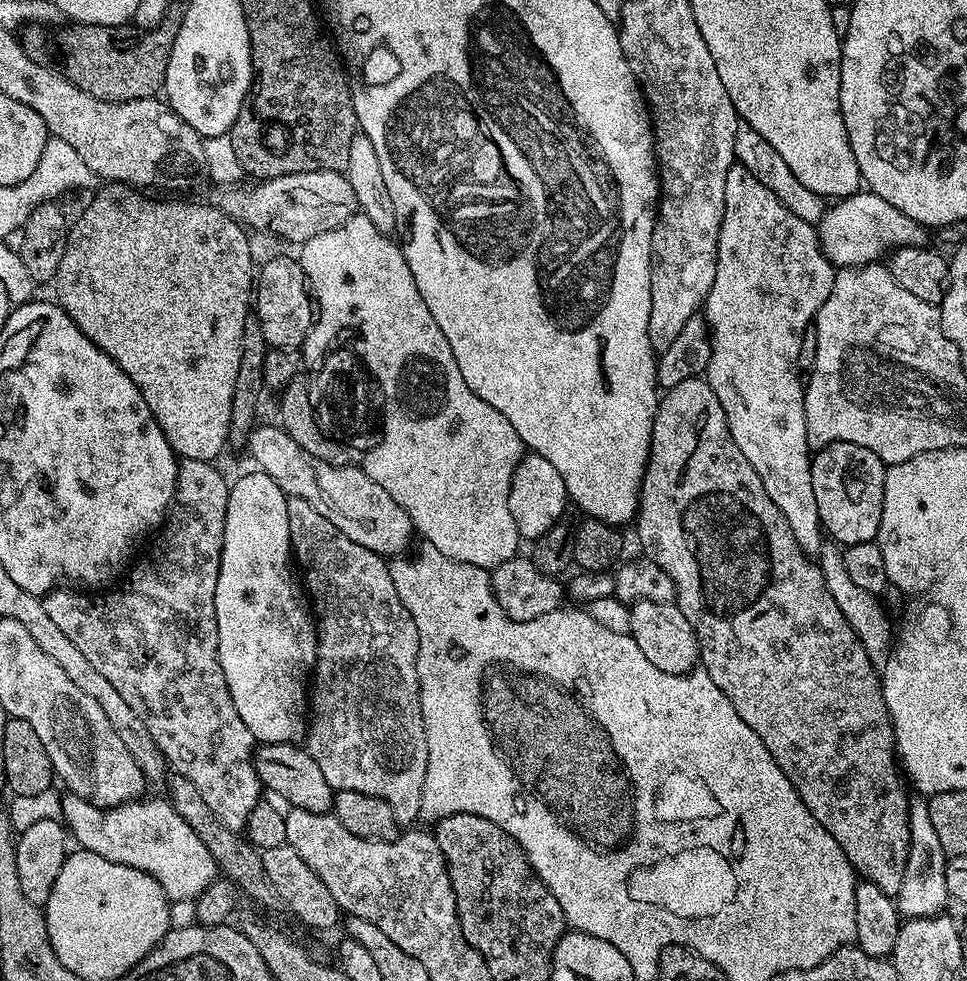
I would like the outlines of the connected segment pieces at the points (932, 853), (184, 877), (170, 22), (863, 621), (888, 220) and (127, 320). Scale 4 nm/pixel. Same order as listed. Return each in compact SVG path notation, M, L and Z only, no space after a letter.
M916 794L908 801L908 821L910 822L910 846L906 854L906 870L902 874L902 890L894 897L896 909L901 917L909 920L939 916L950 904L946 888L946 866L948 853L942 850L942 841L938 838L934 826L930 823L930 810L925 797Z
M71 794L65 795L61 802L61 813L63 823L67 831L77 840L79 847L85 852L93 852L110 862L118 862L122 866L130 866L150 874L158 886L162 886L165 896L169 901L193 900L204 893L204 889L211 886L213 880L217 879L218 869L210 850L202 846L202 838L194 834L194 830L185 820L177 814L167 799L130 800L127 804L119 804L117 808L99 808L90 801L83 800Z
M173 2L157 28L140 34L136 40L136 61L125 72L123 31L110 26L73 23L68 26L72 28L60 28L53 36L43 32L40 29L43 27L32 26L27 29L29 32L22 36L22 43L26 54L30 54L30 58L34 58L34 62L39 64L48 64L51 56L56 55L55 67L63 72L67 80L74 82L78 90L94 98L119 104L131 100L151 100L161 91L164 83L170 50L174 46L174 38L178 38L184 10L183 3Z
M835 542L821 543L818 563L820 572L824 575L826 590L830 590L830 598L838 602L838 610L842 610L842 618L846 618L846 622L850 622L850 630L858 634L858 642L862 642L862 650L866 650L866 658L875 668L883 670L886 662L890 662L894 643L894 624L888 621L883 606L879 604L878 596L862 590L847 574L841 545Z
M861 190L853 196L846 197L845 200L838 201L833 208L831 205L818 225L820 248L824 251L824 257L837 269L863 268L865 264L877 263L881 258L895 252L897 248L925 247L929 243L927 235L929 236L929 233L924 225L914 222L914 218L906 218L902 210L897 210L895 206L890 206L890 202L878 198L878 194L867 190Z
M115 182L109 183L101 187L95 193L96 201L81 214L77 220L71 221L68 230L68 241L66 242L66 254L62 254L62 266L58 266L58 274L54 281L56 287L55 299L66 314L70 314L70 318L74 322L74 326L78 326L78 330L82 330L82 334L86 334L86 338L90 338L90 342L94 342L94 346L98 346L98 350L102 350L112 361L128 375L130 382L134 382L134 386L138 386L138 390L142 390L142 398L146 398L146 406L150 406L150 414L154 414L154 418L158 422L158 426L162 426L162 434L166 434L166 442L170 442L170 446L175 450L177 457L185 460L206 460L215 461L216 455L228 444L228 431L230 430L230 410L234 402L234 382L238 379L238 362L242 362L242 334L246 322L250 318L250 305L254 300L254 264L252 268L252 244L248 241L249 233L245 231L239 222L231 220L229 216L219 206L212 208L208 204L163 204L160 200L151 200L151 195L141 194L135 187L125 186Z

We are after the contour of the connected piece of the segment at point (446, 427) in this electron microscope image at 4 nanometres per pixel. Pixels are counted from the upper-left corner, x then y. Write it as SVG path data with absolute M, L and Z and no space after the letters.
M357 214L342 226L310 238L299 252L298 259L318 309L311 335L326 342L332 340L332 332L337 332L338 326L356 324L364 332L364 356L368 356L368 364L376 368L376 376L384 380L384 392L388 392L388 437L365 451L364 472L410 514L413 529L424 535L423 543L434 546L446 558L491 570L517 555L522 537L514 518L510 518L508 495L516 467L526 455L524 443L518 438L518 430L494 406L482 402L466 386L462 370L454 362L454 350L450 350L450 342L446 342L446 334L440 329L437 313L426 306L418 286L414 286L414 274L406 266L403 248L380 232L370 218Z

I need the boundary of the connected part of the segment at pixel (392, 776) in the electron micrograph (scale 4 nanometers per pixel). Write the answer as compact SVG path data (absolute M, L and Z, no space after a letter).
M288 497L288 517L294 560L302 573L302 584L310 597L316 622L316 666L310 680L310 719L306 724L308 753L336 792L354 790L382 798L390 806L397 825L411 825L408 823L420 814L428 761L416 669L418 626L414 626L410 610L402 606L402 598L394 590L394 578L390 578L385 557L366 550L366 546L358 546L358 542L350 542L334 522L322 518L302 498Z

